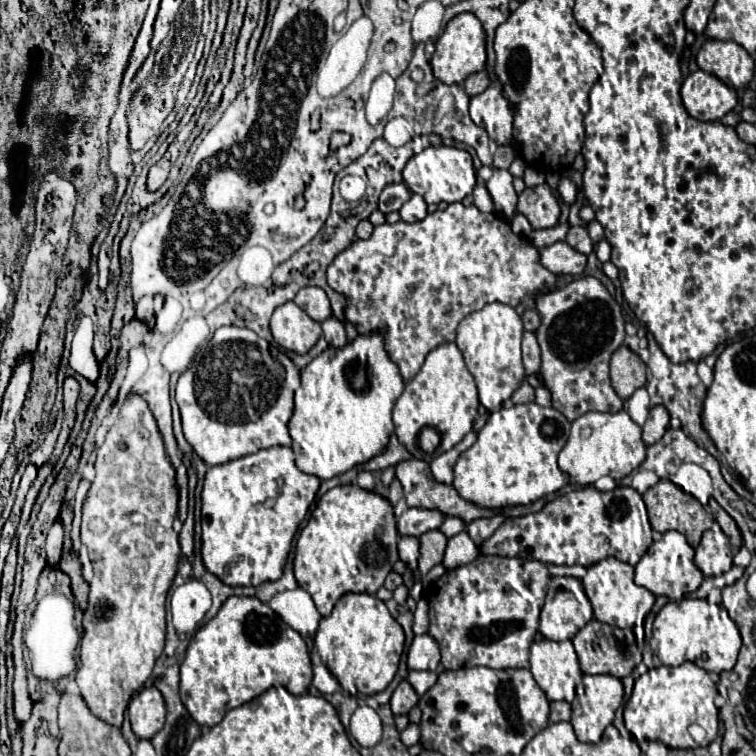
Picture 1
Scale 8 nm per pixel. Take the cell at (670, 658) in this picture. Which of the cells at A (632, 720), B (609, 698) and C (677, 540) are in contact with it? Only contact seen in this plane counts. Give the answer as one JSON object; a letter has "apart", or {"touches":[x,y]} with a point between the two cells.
{"A":{"touches":[691,662]},"B":"apart","C":{"touches":[678,600]}}

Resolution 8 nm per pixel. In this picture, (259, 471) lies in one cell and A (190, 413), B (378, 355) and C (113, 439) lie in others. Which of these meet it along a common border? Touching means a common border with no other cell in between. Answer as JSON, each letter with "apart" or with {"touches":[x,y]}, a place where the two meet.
{"A":{"touches":[249,454]},"B":{"touches":[299,468]},"C":"apart"}

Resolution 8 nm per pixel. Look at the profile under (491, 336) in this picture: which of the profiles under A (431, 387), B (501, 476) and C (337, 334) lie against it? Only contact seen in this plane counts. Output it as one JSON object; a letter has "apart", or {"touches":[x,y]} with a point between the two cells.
{"A":{"touches":[469,372]},"B":{"touches":[497,410]},"C":"apart"}

